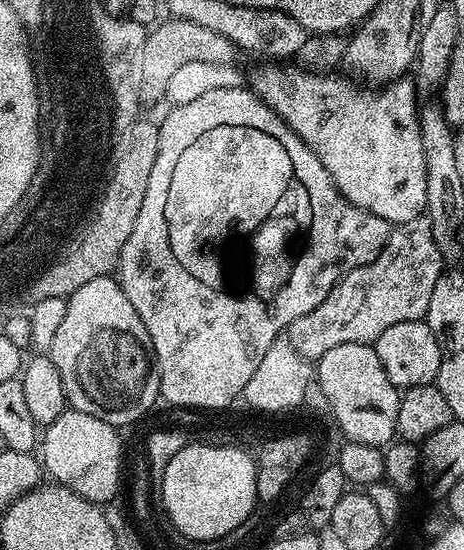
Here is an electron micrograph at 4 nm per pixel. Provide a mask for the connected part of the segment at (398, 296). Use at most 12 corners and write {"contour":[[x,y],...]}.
{"contour":[[429,226],[388,245],[288,329],[316,361],[425,320],[444,273]]}

